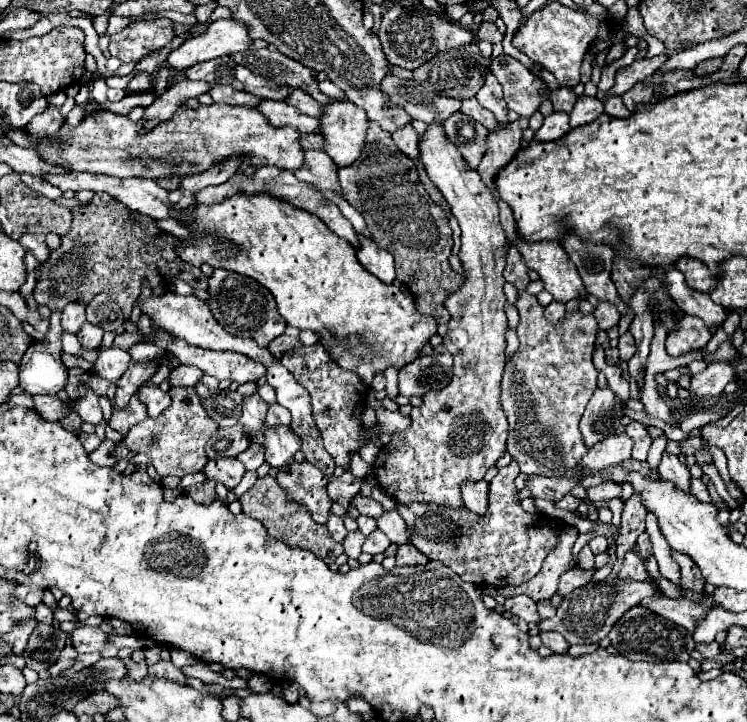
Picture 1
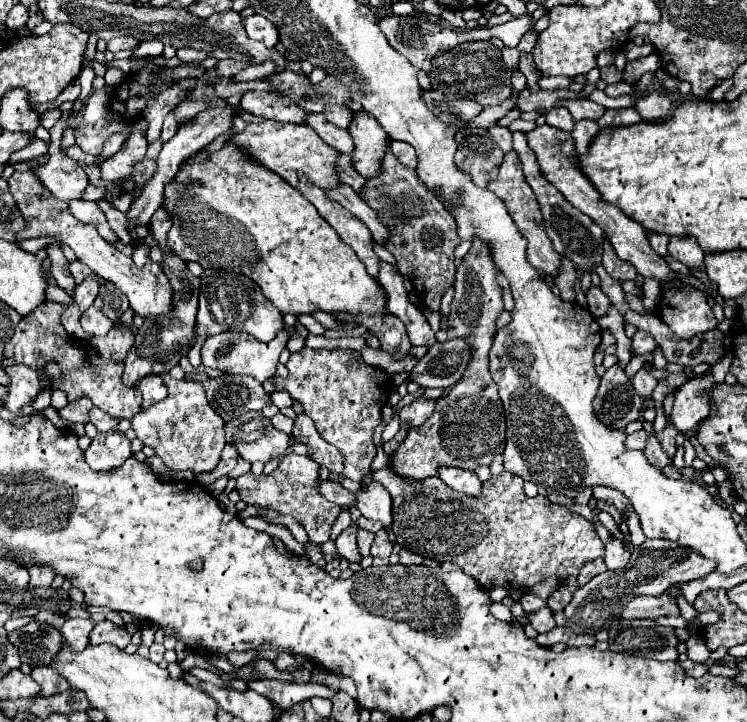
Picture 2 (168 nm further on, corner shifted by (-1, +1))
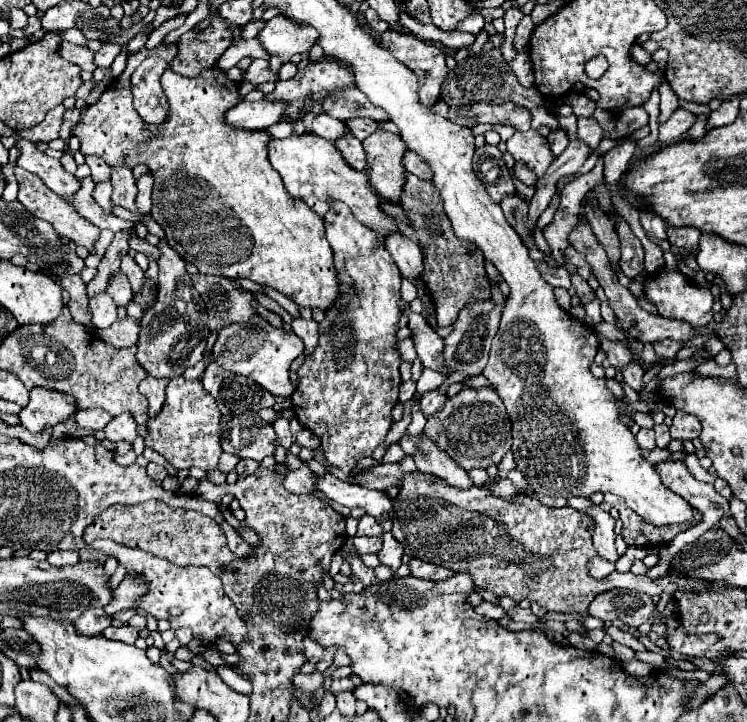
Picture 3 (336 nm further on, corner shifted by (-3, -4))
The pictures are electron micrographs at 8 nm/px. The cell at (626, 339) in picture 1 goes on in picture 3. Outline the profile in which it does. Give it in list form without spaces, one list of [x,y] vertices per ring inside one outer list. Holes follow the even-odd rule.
[[[663,339],[663,341],[657,341],[657,343],[653,343],[653,347],[655,347],[655,353],[657,353],[657,357],[675,361],[677,353],[683,349],[683,343],[677,343],[677,341],[671,341],[671,339]]]

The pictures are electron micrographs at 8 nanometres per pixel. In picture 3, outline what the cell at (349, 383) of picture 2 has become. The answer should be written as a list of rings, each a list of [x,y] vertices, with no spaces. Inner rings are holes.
[[[331,205],[325,215],[327,241],[331,243],[335,255],[335,269],[339,277],[339,299],[325,311],[325,319],[319,323],[319,345],[311,357],[305,359],[299,375],[299,385],[291,395],[293,411],[299,423],[315,433],[321,443],[329,463],[337,465],[345,475],[353,471],[359,459],[371,457],[373,449],[379,447],[391,429],[391,409],[397,403],[401,375],[401,355],[397,351],[397,331],[401,319],[401,273],[385,247],[379,245],[375,233],[361,225],[347,205]]]

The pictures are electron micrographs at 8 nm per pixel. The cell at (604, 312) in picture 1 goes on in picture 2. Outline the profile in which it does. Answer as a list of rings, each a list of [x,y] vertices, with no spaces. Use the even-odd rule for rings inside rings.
[[[591,286],[585,296],[587,296],[587,308],[595,318],[601,318],[601,316],[605,316],[609,312],[611,300],[607,298],[607,294],[601,288]]]

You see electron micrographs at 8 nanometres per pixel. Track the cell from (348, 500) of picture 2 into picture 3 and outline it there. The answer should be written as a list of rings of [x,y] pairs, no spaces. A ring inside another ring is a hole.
[[[303,465],[303,467],[299,467],[295,471],[289,471],[285,475],[283,487],[289,493],[297,493],[297,495],[301,495],[301,493],[313,493],[315,491],[315,475],[313,475],[313,471],[307,465]]]

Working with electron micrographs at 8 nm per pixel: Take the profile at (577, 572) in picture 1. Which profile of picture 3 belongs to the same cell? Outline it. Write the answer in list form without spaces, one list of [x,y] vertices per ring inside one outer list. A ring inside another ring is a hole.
[[[595,555],[595,557],[589,561],[589,573],[591,573],[591,577],[595,577],[595,579],[603,579],[603,577],[607,577],[607,575],[613,573],[613,571],[615,571],[615,565],[609,563],[609,561],[605,561],[605,559],[599,557],[599,555]]]

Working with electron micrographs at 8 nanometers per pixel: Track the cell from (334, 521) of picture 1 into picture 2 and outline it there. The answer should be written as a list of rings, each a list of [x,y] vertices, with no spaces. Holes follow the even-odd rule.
[[[349,526],[349,528],[343,530],[343,532],[337,536],[337,540],[335,540],[339,554],[341,554],[343,558],[347,558],[349,562],[359,562],[359,560],[361,560],[359,552],[357,552],[357,544],[355,544],[355,534],[357,534],[357,526]]]

